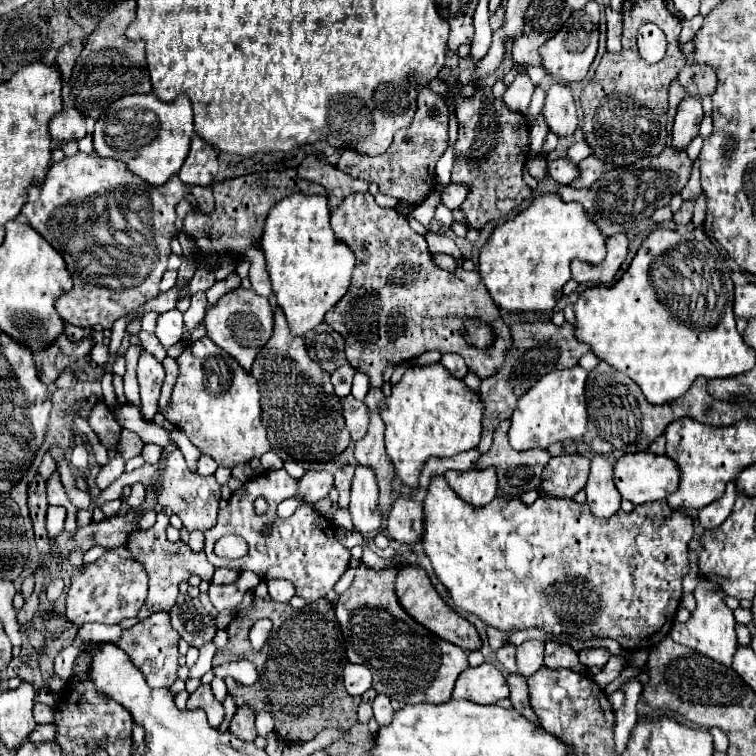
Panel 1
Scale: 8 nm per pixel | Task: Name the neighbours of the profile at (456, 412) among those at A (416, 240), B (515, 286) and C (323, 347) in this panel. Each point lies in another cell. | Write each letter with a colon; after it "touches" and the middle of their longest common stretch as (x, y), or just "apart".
A: touches (384, 439)
B: apart
C: apart

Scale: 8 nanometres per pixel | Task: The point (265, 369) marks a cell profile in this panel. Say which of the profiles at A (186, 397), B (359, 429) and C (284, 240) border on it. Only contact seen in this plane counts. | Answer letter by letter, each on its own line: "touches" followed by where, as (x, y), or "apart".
A: touches (260, 408)
B: touches (344, 420)
C: touches (287, 322)

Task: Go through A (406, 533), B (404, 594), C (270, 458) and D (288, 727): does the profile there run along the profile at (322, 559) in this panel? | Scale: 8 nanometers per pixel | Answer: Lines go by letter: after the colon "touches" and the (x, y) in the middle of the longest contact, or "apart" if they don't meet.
A: apart
B: apart
C: touches (271, 469)
D: touches (316, 599)

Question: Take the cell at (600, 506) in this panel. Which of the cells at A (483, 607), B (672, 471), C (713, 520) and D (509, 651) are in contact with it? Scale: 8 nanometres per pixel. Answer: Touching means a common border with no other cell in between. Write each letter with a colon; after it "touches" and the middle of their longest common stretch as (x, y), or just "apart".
A: touches (598, 515)
B: touches (613, 480)
C: apart
D: apart

